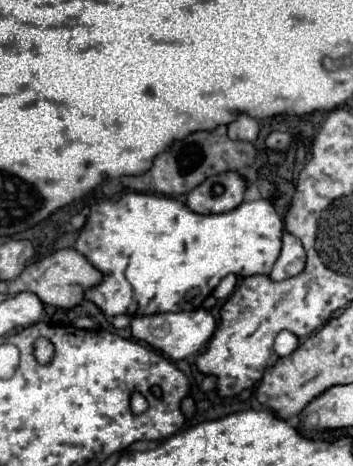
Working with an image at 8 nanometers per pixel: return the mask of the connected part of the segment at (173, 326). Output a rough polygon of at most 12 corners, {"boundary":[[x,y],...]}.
{"boundary":[[208,310],[136,316],[132,336],[184,360],[216,330]]}

